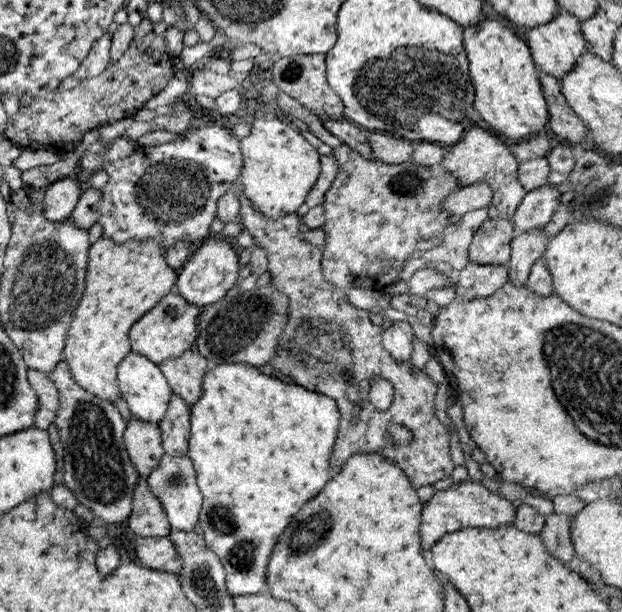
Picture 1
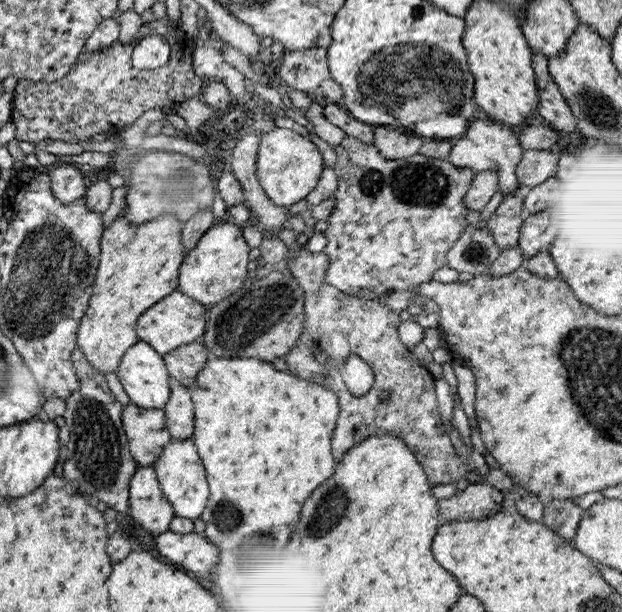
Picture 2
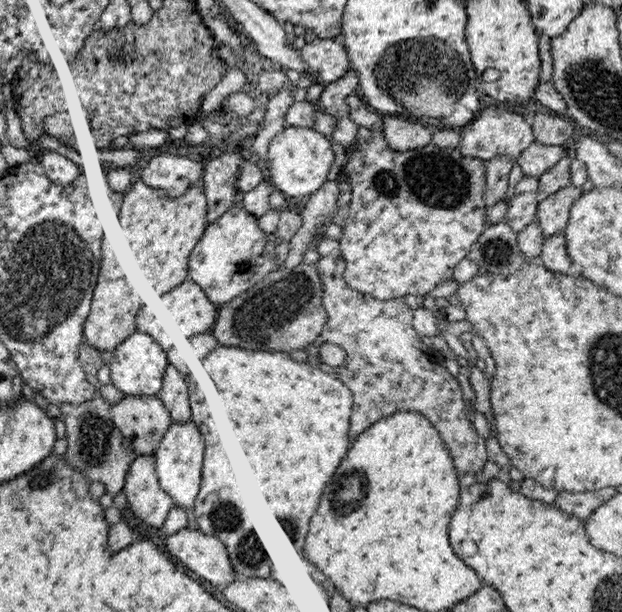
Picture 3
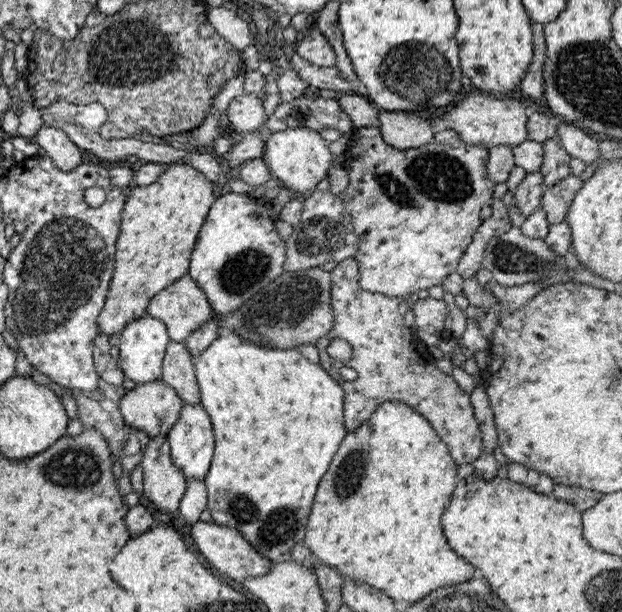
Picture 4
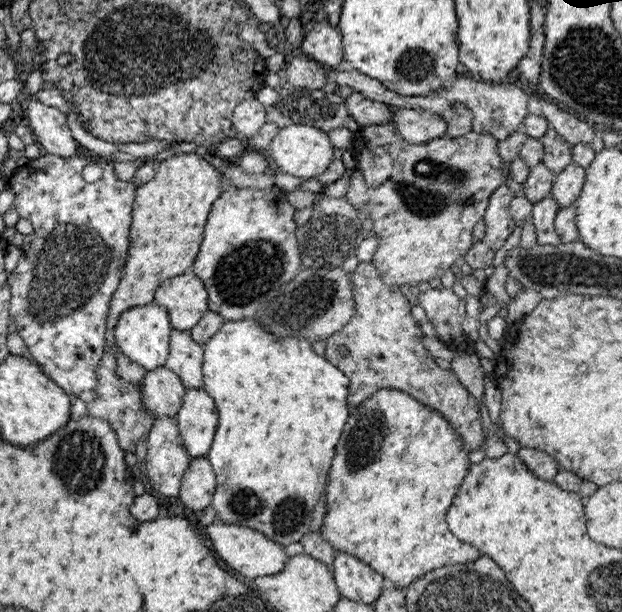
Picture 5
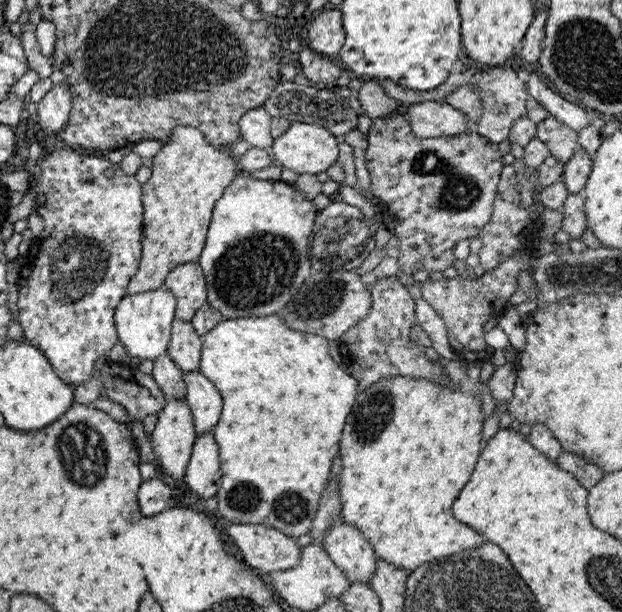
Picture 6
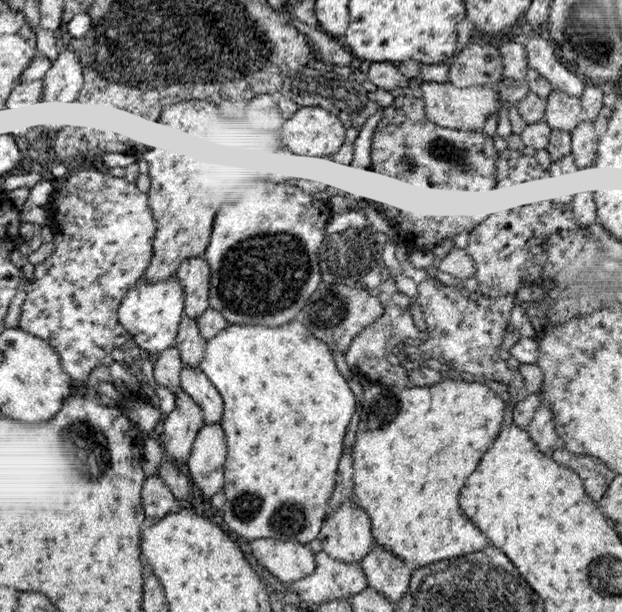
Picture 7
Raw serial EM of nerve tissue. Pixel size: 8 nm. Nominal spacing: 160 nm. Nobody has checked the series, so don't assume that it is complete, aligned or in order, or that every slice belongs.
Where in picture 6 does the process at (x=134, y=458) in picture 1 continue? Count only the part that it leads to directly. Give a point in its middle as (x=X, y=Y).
(x=164, y=371)

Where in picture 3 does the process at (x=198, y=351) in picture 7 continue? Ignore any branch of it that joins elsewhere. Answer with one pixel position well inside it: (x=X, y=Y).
(x=173, y=392)

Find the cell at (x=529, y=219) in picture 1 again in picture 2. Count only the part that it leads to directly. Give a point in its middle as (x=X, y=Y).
(x=545, y=196)

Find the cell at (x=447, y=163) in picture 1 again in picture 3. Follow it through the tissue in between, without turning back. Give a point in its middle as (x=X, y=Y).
(x=494, y=130)

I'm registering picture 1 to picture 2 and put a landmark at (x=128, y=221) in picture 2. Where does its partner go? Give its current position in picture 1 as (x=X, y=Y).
(x=128, y=221)

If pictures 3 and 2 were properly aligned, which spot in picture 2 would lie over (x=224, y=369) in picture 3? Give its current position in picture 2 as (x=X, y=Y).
(x=219, y=371)

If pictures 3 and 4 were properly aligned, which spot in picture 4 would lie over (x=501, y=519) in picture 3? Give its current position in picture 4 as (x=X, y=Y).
(x=491, y=523)

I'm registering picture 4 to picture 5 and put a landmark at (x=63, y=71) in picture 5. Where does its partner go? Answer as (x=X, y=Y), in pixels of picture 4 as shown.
(x=63, y=71)

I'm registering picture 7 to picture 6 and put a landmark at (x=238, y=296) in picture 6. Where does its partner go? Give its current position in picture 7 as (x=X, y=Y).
(x=237, y=305)

